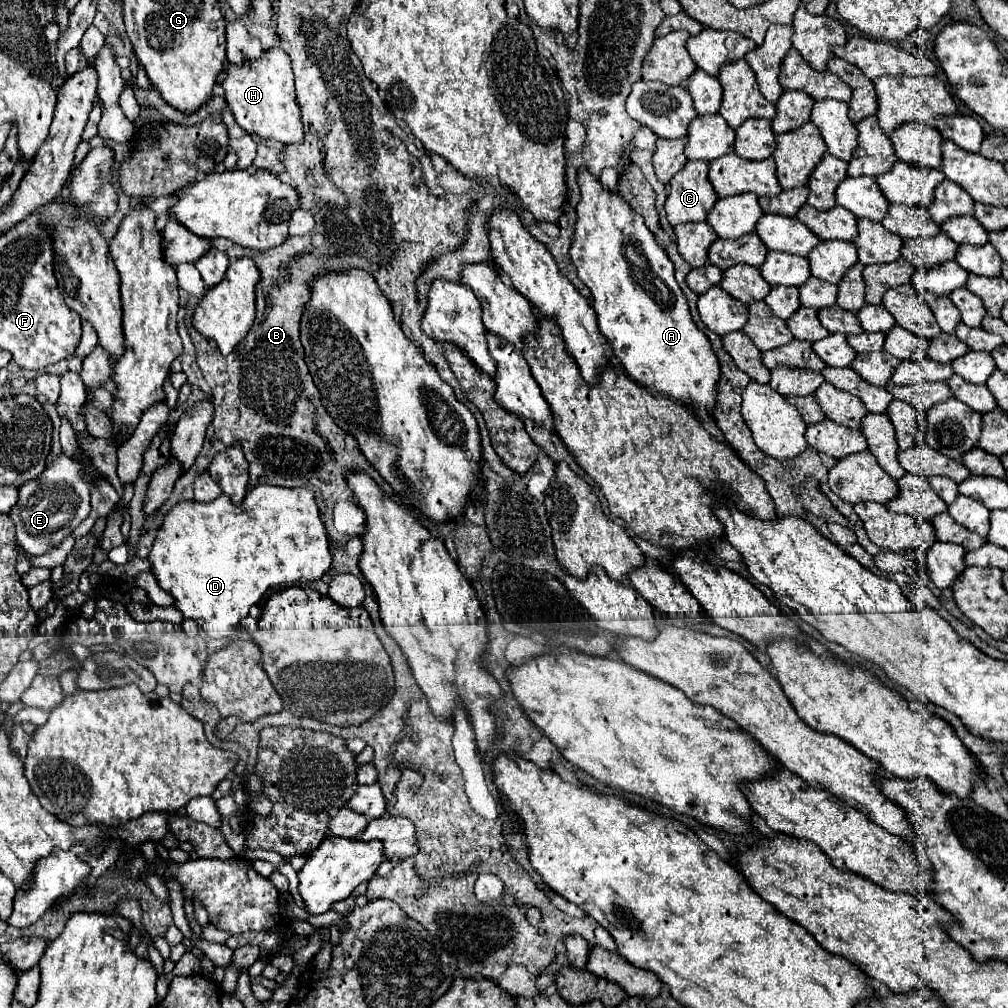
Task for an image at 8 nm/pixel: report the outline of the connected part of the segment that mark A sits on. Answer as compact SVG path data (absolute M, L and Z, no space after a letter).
M585 167L577 173L581 201L577 205L575 237L569 249L571 261L577 269L579 279L591 289L595 299L593 309L597 313L599 329L609 339L613 353L623 363L629 377L649 391L663 393L667 397L679 399L685 405L697 401L707 411L715 407L715 385L719 381L717 357L711 343L703 331L691 319L687 299L673 275L673 263L667 253L655 241L655 235L643 223L643 217L633 211L633 207L619 195L601 185L601 181L591 175Z

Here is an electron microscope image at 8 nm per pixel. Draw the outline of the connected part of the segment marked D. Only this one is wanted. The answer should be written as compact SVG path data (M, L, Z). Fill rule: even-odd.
M255 485L247 491L241 505L233 505L225 493L209 503L177 503L165 515L163 525L157 531L149 563L159 587L175 599L175 607L183 613L183 617L197 621L199 629L203 629L209 637L225 639L235 635L239 619L247 617L249 609L261 601L269 587L321 579L331 567L331 553L313 491Z

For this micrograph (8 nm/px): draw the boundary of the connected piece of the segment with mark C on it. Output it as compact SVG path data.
M687 161L685 167L669 181L665 211L671 225L707 219L707 213L717 201L717 193L707 179L707 171L707 161Z

